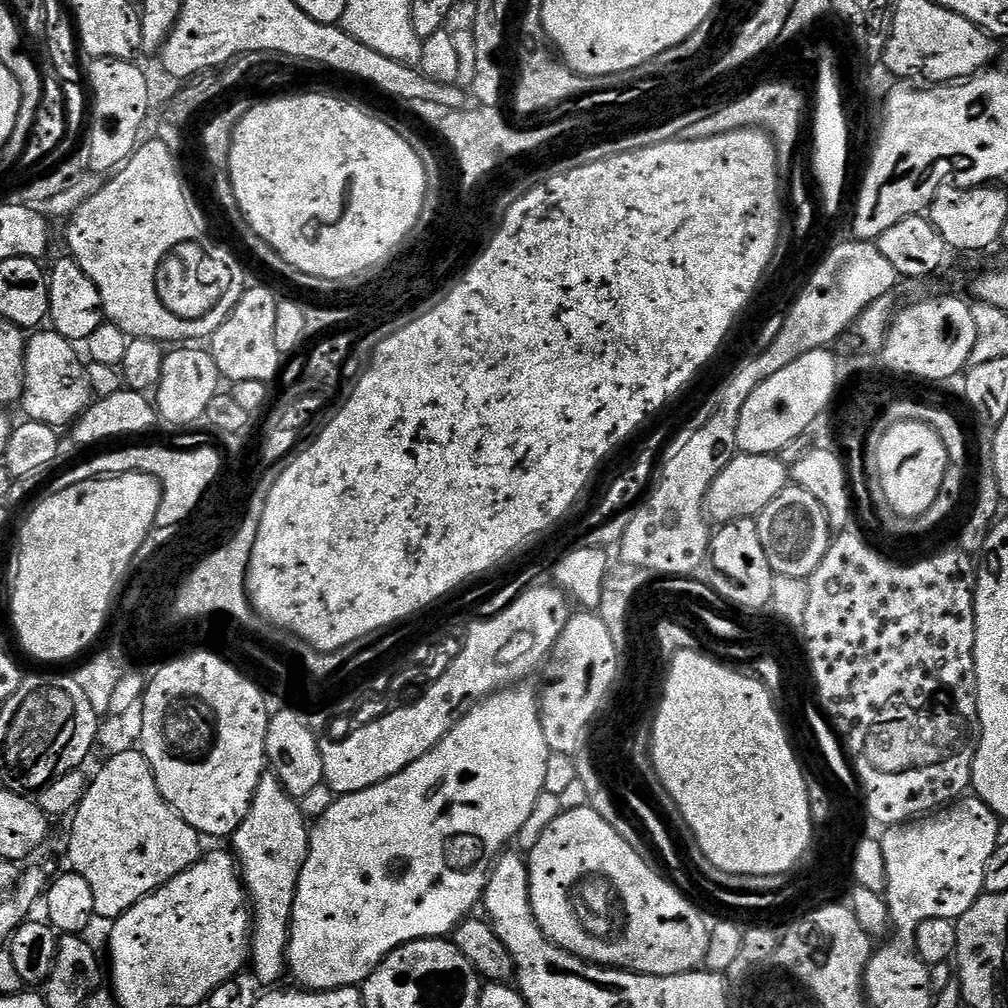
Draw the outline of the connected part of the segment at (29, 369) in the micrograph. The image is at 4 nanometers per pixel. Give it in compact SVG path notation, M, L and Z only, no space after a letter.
M36 330L27 337L24 350L24 416L57 430L76 423L94 403L85 357L76 353L77 345L55 330Z

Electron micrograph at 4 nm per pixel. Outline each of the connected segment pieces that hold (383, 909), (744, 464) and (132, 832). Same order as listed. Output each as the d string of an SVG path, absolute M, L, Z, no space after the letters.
M528 686L502 688L493 696L480 701L462 716L454 727L418 762L406 766L394 778L386 778L386 782L378 782L361 792L351 792L349 796L333 799L330 810L313 823L308 838L308 857L298 878L296 901L292 907L292 931L288 934L287 971L297 980L301 989L309 992L325 992L335 988L360 986L376 971L376 967L384 961L395 948L401 948L415 940L431 940L444 938L456 931L462 921L469 919L472 907L479 905L484 899L484 888L498 857L515 841L516 835L526 826L526 818L534 810L534 802L538 802L540 793L545 791L547 782L548 757L546 734L542 732L540 721L540 701L537 693L531 692Z
M749 452L737 454L731 462L727 464L718 474L718 478L714 478L714 482L708 491L708 503L706 505L706 515L713 525L728 524L731 520L751 520L759 517L762 510L766 510L766 506L770 506L770 502L774 502L774 498L778 498L778 494L783 492L790 484L790 468L786 463L783 464L780 458L775 455L763 456L762 454L750 454Z
M139 750L131 752L114 752L107 757L108 761L97 770L96 776L91 777L88 790L84 795L80 807L76 809L74 815L71 817L72 833L68 836L68 860L71 871L77 872L82 878L86 878L86 882L90 882L90 890L94 893L94 910L99 919L108 920L107 922L114 922L122 914L126 914L126 910L130 910L136 905L139 900L151 896L158 891L166 882L170 882L178 874L182 874L190 866L194 866L200 860L202 849L202 837L199 832L194 831L185 820L177 814L176 811L166 802L166 798L162 798L162 794L158 790L158 782L152 773L150 762L146 762L144 753Z

